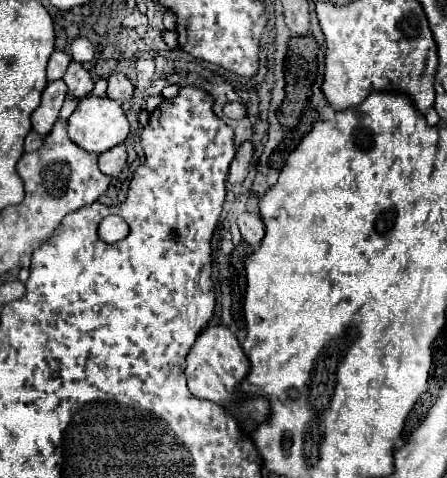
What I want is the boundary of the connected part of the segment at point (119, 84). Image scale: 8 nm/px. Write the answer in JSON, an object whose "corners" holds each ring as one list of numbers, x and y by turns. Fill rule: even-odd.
{"corners":[[115,73,115,75,109,77,109,89,107,89,107,97,109,99,115,99,119,103,127,103,127,101,131,101,133,93,135,93,135,87,127,79,127,75]]}

